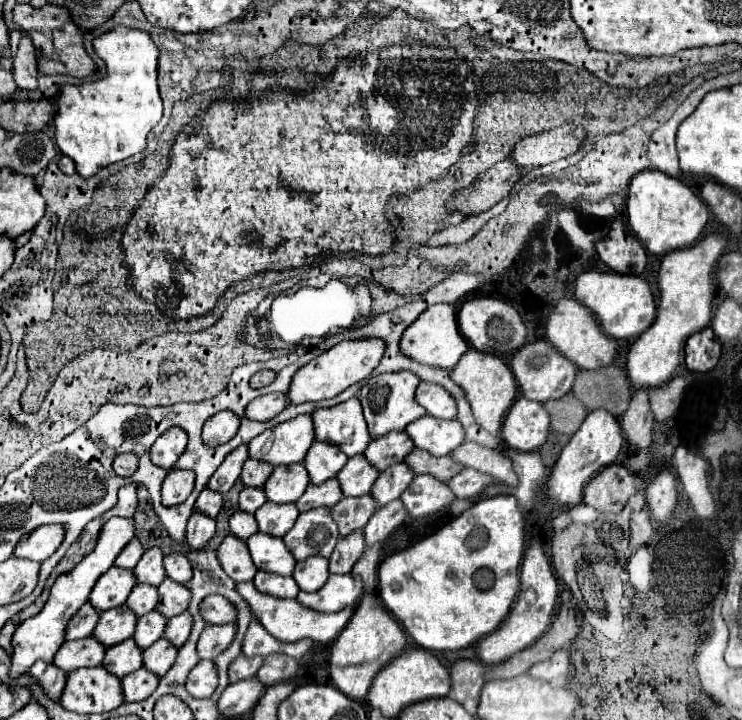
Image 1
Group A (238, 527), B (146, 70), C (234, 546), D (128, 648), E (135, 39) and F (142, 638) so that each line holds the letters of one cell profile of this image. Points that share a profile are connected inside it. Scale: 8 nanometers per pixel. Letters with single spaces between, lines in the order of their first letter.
A
B E
C
D
F

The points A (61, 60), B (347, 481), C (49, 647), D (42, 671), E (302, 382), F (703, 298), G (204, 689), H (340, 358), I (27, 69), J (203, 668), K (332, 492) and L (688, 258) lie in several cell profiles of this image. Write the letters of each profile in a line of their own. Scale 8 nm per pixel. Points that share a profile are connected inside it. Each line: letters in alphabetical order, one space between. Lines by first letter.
A
B
C
D
E H
F L
G J
I
K

